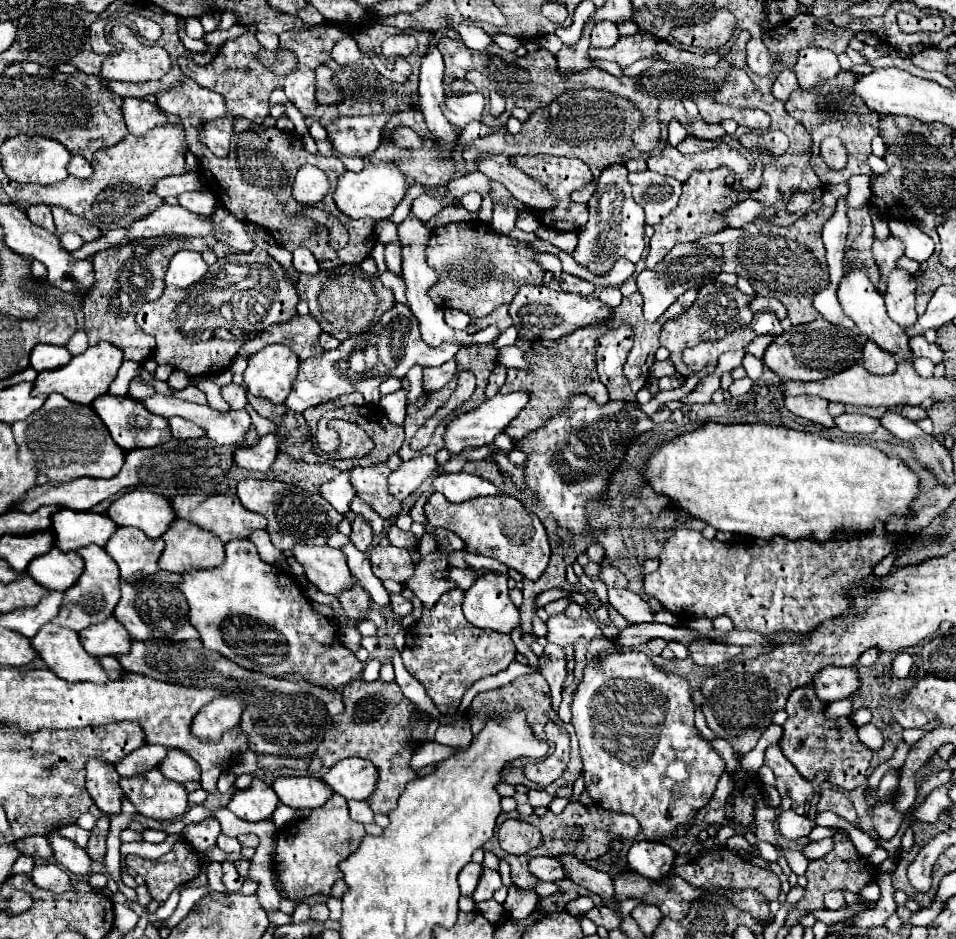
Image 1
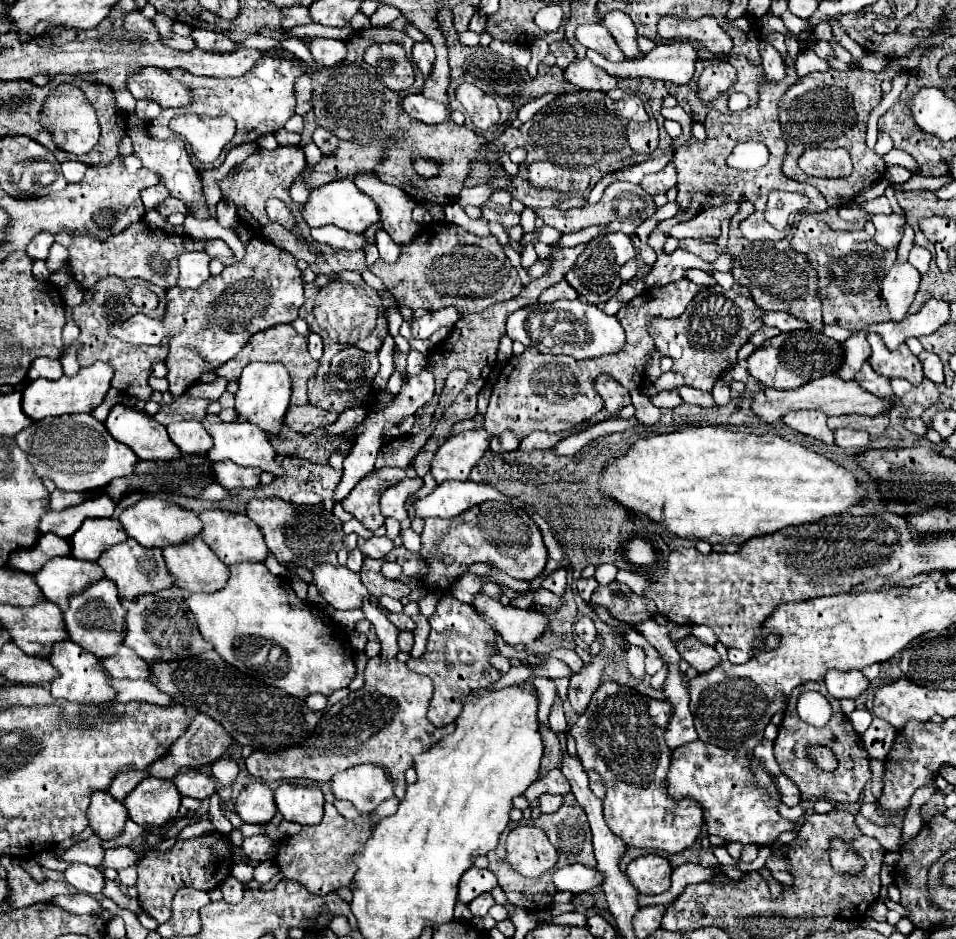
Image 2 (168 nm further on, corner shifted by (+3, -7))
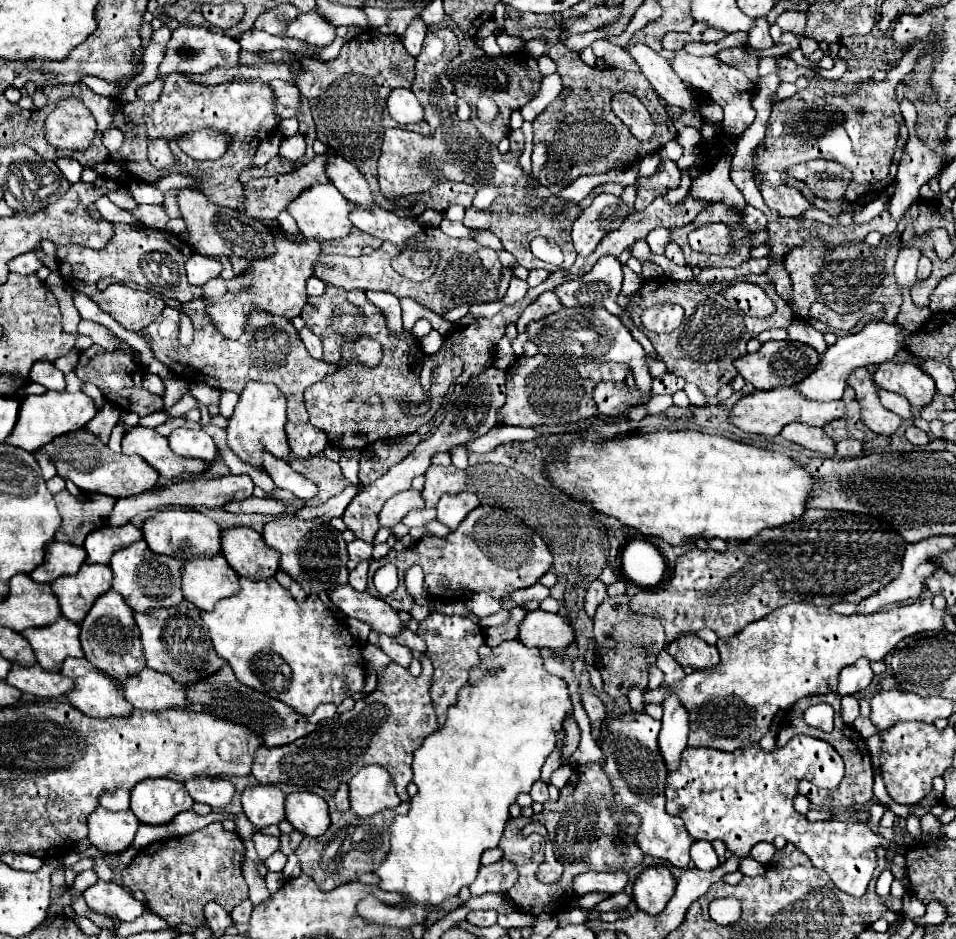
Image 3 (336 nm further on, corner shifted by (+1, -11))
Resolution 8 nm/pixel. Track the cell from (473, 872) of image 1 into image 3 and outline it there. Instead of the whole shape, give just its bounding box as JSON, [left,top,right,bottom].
[470,860,518,896]

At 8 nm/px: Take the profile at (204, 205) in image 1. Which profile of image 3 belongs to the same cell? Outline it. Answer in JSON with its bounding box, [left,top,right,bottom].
[132,204,170,230]

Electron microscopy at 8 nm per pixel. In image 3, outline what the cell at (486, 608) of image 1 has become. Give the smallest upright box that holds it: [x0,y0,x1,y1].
[518,610,574,650]

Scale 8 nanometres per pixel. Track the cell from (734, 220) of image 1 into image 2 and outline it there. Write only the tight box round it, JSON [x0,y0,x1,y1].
[668,204,738,242]

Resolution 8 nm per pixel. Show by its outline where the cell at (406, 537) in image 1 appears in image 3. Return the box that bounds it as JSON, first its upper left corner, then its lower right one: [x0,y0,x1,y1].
[348,540,372,562]

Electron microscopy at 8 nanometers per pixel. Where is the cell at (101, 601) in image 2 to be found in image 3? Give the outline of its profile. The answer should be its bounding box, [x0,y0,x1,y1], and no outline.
[80,592,146,682]

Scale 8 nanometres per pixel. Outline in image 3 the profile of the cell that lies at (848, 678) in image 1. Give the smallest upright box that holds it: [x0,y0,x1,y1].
[836,658,874,696]

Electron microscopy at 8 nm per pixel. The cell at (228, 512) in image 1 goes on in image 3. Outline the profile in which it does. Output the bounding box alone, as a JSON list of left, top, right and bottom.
[220,526,278,580]

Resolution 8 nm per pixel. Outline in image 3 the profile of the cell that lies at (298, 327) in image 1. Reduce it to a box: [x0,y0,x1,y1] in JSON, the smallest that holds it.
[146,300,382,422]

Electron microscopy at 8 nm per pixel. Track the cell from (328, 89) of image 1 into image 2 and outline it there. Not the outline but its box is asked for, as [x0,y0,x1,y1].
[294,74,312,116]

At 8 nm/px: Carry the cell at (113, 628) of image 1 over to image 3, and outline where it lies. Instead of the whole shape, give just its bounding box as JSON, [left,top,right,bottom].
[122,668,186,710]

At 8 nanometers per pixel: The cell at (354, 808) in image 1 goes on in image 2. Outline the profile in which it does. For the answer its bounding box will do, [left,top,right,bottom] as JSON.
[334,800,360,820]

